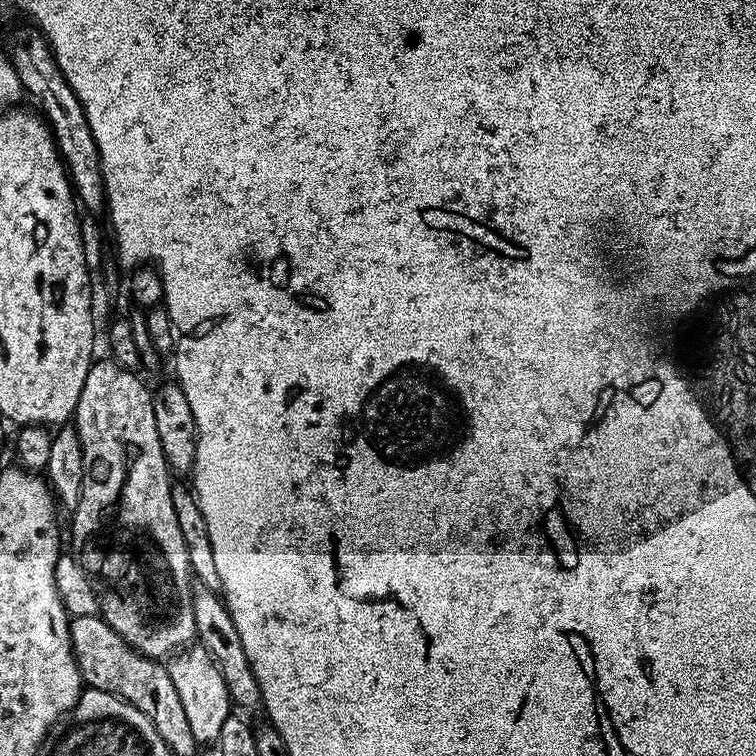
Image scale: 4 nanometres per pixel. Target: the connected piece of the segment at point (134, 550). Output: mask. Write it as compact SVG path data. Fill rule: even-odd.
M111 358L97 359L90 366L86 374L86 382L82 386L82 394L78 398L74 427L82 448L82 490L78 498L78 506L71 513L72 520L72 548L73 553L80 552L78 564L80 568L94 581L100 583L98 587L99 615L105 624L108 624L122 637L131 637L131 632L148 632L152 640L180 640L184 636L184 628L188 630L196 627L194 604L188 601L188 580L193 579L190 558L186 554L186 544L182 542L182 532L178 530L178 520L174 518L174 504L172 502L173 483L168 482L170 469L164 461L162 442L158 442L158 430L154 426L153 393L136 377L137 373L131 368L123 368Z

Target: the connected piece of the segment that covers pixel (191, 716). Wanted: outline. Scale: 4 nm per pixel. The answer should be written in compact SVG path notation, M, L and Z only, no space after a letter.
M195 646L180 652L172 661L167 661L168 677L178 690L182 710L186 710L186 722L190 722L190 734L197 745L215 745L220 739L222 722L230 715L230 697L227 682L212 656L204 647Z

